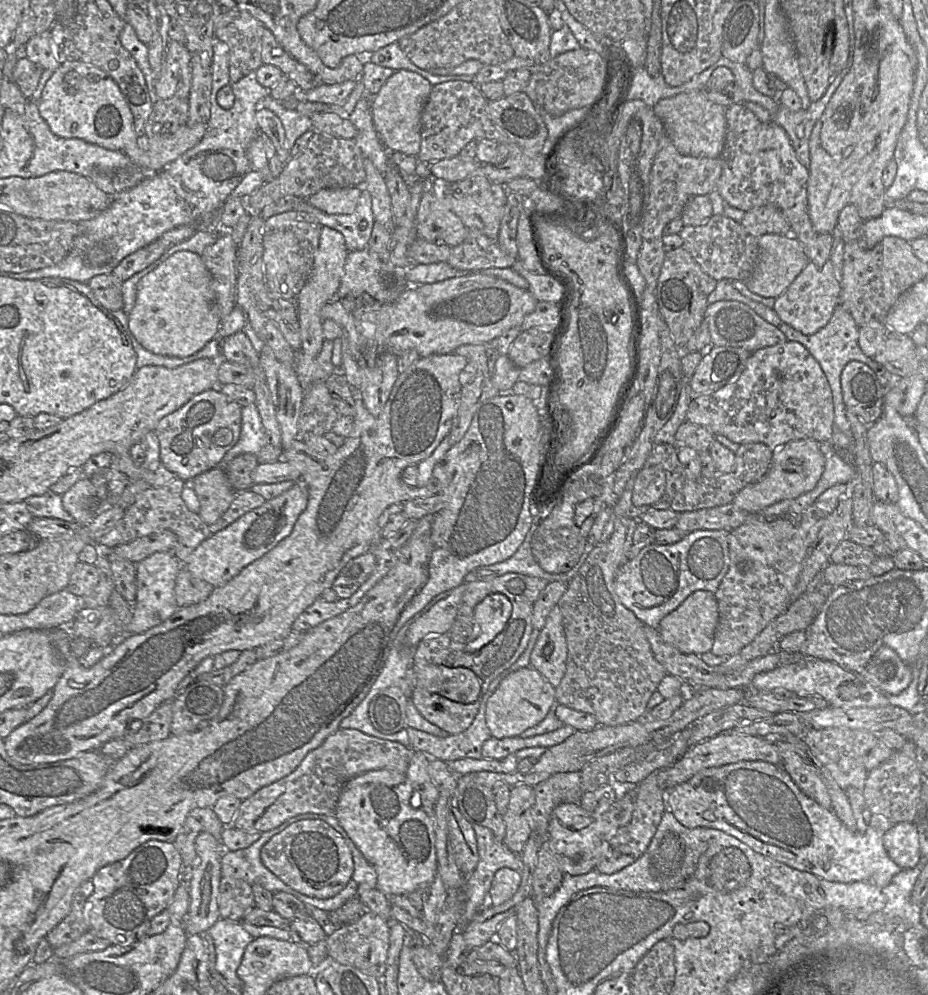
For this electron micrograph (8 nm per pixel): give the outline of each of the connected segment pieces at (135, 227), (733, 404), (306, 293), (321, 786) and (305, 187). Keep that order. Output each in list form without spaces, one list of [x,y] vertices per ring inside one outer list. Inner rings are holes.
[[[216,37],[213,40],[211,73],[210,117],[206,123],[204,136],[195,146],[166,164],[160,171],[148,173],[148,176],[134,187],[117,194],[111,200],[108,208],[96,217],[78,222],[77,225],[82,228],[82,233],[75,237],[70,252],[61,262],[52,267],[29,272],[6,272],[6,275],[10,275],[10,278],[16,280],[37,280],[53,277],[87,283],[94,276],[111,273],[127,255],[157,240],[164,232],[175,227],[187,225],[196,231],[221,232],[220,210],[225,199],[241,183],[247,173],[253,170],[247,157],[247,150],[250,143],[262,133],[255,114],[258,103],[269,95],[270,89],[265,88],[257,81],[256,71],[233,83],[230,80],[229,72],[229,47]],[[225,86],[230,86],[234,94],[234,102],[229,109],[222,108],[217,100],[218,92]]]
[[[788,340],[751,352],[744,371],[733,383],[708,394],[693,396],[686,420],[706,427],[713,434],[724,435],[735,443],[763,443],[774,450],[800,439],[831,443],[834,404],[830,385],[817,360],[802,344]]]
[[[322,226],[312,273],[295,299],[301,330],[301,350],[307,356],[316,358],[323,346],[325,338],[322,328],[321,309],[337,296],[348,252],[344,236],[339,231],[328,226]]]
[[[338,729],[329,735],[317,748],[311,750],[301,764],[286,777],[262,787],[252,796],[243,800],[231,825],[245,832],[267,832],[283,822],[305,813],[315,813],[335,816],[340,794],[346,783],[352,778],[372,770],[388,769],[406,774],[413,749],[398,742],[381,740],[368,736],[355,729]]]
[[[316,131],[309,140],[306,148],[297,156],[290,157],[286,162],[282,172],[277,178],[266,181],[258,190],[250,196],[242,198],[242,205],[249,214],[259,214],[267,205],[270,205],[285,196],[296,196],[308,198],[323,188],[343,188],[350,186],[358,186],[364,182],[366,172],[364,169],[364,156],[360,147],[358,147],[353,139],[345,139],[329,135],[324,132]]]

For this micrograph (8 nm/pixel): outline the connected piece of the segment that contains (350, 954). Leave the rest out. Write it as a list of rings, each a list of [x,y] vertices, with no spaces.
[[[366,911],[352,922],[345,923],[327,938],[328,955],[336,962],[355,967],[376,979],[384,976],[390,944],[389,921]]]

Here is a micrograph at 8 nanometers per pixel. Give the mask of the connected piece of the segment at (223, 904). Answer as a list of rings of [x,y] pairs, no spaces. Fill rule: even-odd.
[[[222,877],[218,894],[220,919],[241,922],[255,906],[250,884],[241,879]]]

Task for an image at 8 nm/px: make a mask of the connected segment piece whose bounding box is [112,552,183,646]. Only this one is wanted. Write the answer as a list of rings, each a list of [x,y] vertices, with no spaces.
[[[156,552],[136,564],[137,593],[133,604],[133,616],[127,626],[127,635],[116,635],[112,646],[119,644],[132,634],[141,634],[167,620],[178,608],[175,599],[176,577],[182,563],[170,552]]]

